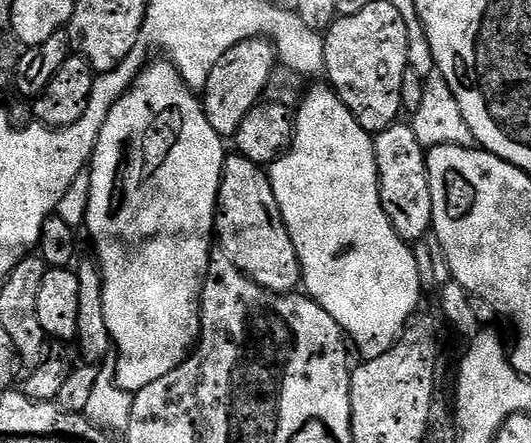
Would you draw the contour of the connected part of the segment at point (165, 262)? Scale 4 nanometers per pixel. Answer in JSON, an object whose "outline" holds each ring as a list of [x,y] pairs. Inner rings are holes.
{"outline":[[[150,60],[145,68],[137,74],[127,92],[118,99],[115,107],[107,115],[107,123],[103,123],[103,131],[99,131],[99,139],[93,148],[93,159],[87,166],[91,179],[91,195],[87,199],[87,215],[85,216],[84,232],[89,232],[93,240],[93,249],[97,268],[101,271],[103,293],[103,319],[107,321],[112,344],[115,346],[115,380],[123,391],[134,394],[143,391],[143,387],[155,383],[155,379],[163,379],[163,375],[171,375],[175,367],[185,362],[191,350],[196,346],[197,338],[201,335],[201,287],[205,279],[205,271],[209,267],[211,248],[209,241],[215,237],[215,218],[217,216],[217,192],[221,182],[223,163],[227,156],[226,142],[207,123],[207,115],[202,98],[189,84],[181,78],[181,73],[172,60]]]}

